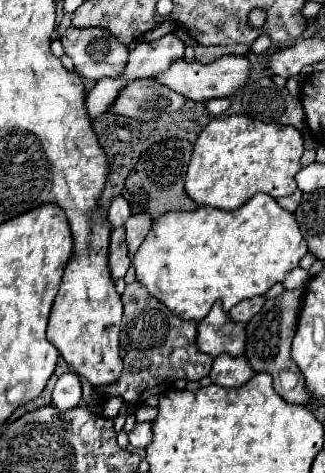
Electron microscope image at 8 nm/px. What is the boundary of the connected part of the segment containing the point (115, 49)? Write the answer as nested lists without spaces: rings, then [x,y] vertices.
[[[69,27],[61,37],[65,55],[73,59],[75,71],[89,79],[99,81],[103,77],[117,77],[129,57],[125,45],[121,45],[109,31],[91,27]]]

